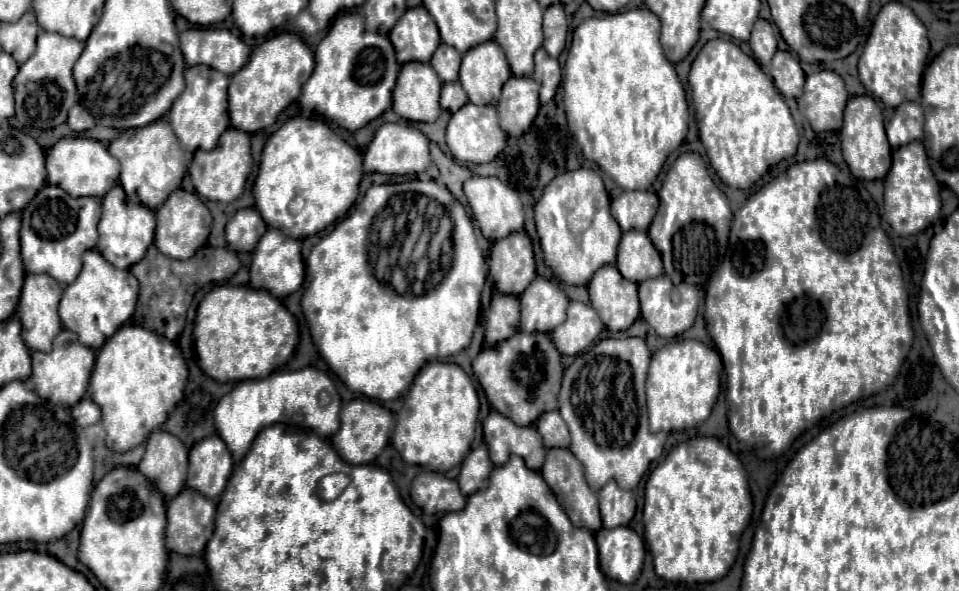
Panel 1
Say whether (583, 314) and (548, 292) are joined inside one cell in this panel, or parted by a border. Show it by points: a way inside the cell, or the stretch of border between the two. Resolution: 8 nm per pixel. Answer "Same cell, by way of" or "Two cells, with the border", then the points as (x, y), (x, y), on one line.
Two cells, with the border (550, 335), (552, 331), (556, 330), (556, 327), (559, 327), (566, 320), (567, 310), (569, 307), (569, 300)

